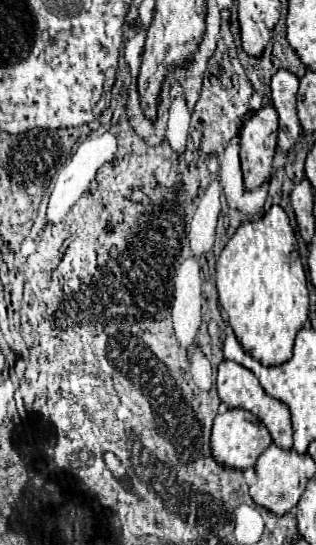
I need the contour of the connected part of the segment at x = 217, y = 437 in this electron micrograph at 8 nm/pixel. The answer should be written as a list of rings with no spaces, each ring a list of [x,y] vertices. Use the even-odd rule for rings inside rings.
[[[226,409],[224,413],[214,417],[214,427],[212,427],[212,453],[214,459],[224,465],[224,467],[232,467],[232,469],[246,469],[250,465],[256,463],[256,459],[260,457],[260,453],[272,443],[270,431],[264,427],[264,423],[252,415],[246,409]]]

